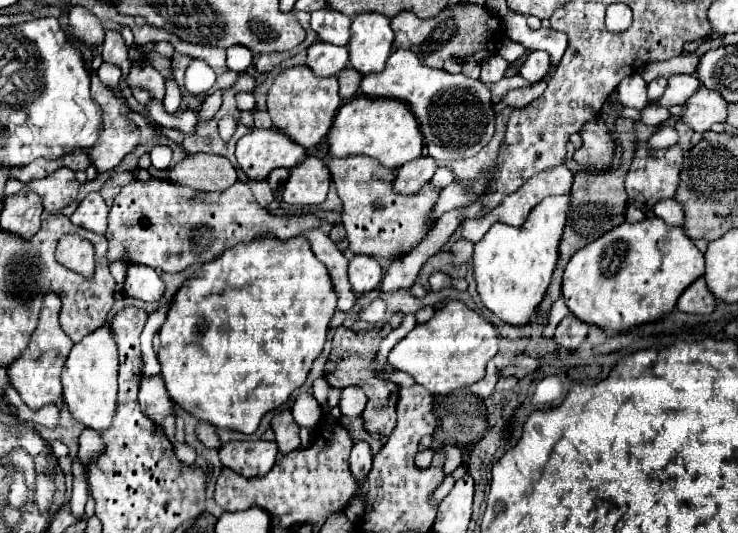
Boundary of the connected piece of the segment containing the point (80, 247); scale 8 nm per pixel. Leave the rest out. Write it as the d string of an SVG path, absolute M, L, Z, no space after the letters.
M68 234L58 242L56 258L62 266L68 266L68 270L72 268L74 272L78 272L82 276L92 276L94 266L92 266L90 256L92 256L90 242L78 238L76 234Z

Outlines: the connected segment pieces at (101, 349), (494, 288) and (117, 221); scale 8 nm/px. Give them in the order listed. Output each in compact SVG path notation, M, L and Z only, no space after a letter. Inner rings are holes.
M108 324L88 334L82 342L74 344L62 372L64 386L64 402L80 424L92 428L96 432L106 430L112 424L112 416L116 410L116 374L118 374L118 350L112 338L112 330Z
M570 194L548 196L520 228L494 224L488 234L474 246L472 268L482 304L510 326L526 326L536 318L538 306L550 286L558 262L558 244L562 238Z
M150 178L146 182L134 180L120 190L120 194L114 198L114 206L110 208L108 230L106 230L106 238L110 244L108 260L126 260L132 264L146 264L152 268L160 268L162 272L182 272L196 262L210 262L218 258L224 250L236 244L250 242L260 236L276 236L280 240L288 240L304 230L312 230L318 226L320 226L320 220L310 214L272 216L266 208L262 208L254 200L246 182L236 182L234 186L222 192L196 192L192 188L178 186L166 180L156 180L156 178Z

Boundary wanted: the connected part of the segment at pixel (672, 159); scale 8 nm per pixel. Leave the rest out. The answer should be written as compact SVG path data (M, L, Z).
M640 144L634 162L630 166L630 172L626 176L626 192L630 202L636 204L636 208L640 208L642 212L652 214L656 202L664 198L672 198L676 194L682 162L684 162L684 152L680 146L672 146L666 150L650 150L646 144Z

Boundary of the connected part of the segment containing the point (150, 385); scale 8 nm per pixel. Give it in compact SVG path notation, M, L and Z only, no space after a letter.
M160 376L142 378L138 396L140 396L142 412L156 424L162 424L162 420L166 416L170 416L172 410L174 410L174 404L170 402L168 390L166 390L166 386L164 386Z

